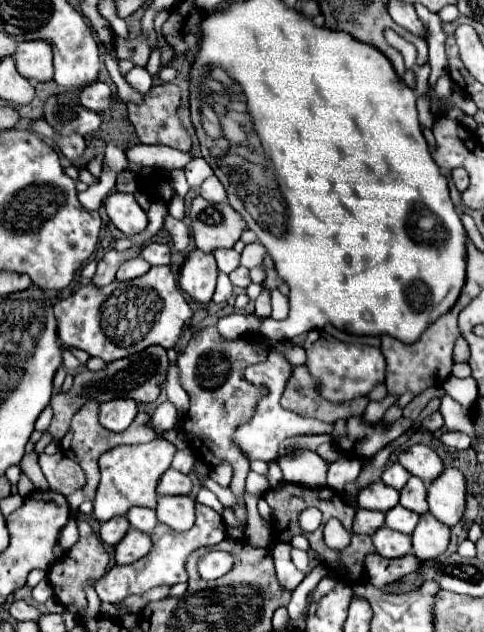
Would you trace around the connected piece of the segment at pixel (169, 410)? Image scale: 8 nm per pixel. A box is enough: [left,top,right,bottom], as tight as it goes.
[151,402,179,436]

